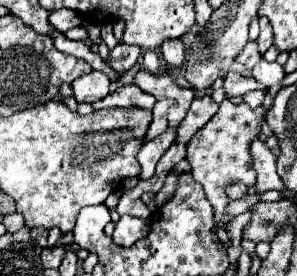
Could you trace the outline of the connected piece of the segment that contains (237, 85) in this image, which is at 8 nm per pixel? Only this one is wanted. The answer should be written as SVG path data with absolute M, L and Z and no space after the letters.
M229 71L227 77L225 77L225 91L227 95L235 97L235 95L245 95L247 91L255 91L255 89L261 89L261 91L267 91L265 85L257 83L253 77L243 77L241 73L235 73L235 71Z

